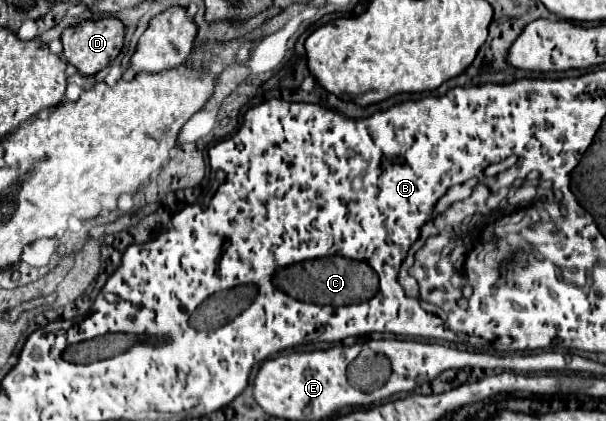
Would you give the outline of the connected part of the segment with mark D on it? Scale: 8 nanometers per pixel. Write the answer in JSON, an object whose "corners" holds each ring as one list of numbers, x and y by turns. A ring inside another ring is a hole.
{"corners":[[105,17,97,21,81,21,77,25,71,25,63,31,61,41,63,41,63,55,65,59,75,65,83,75,95,75,103,67,107,67,121,51,123,47,123,37,125,37,125,25,117,17]]}

